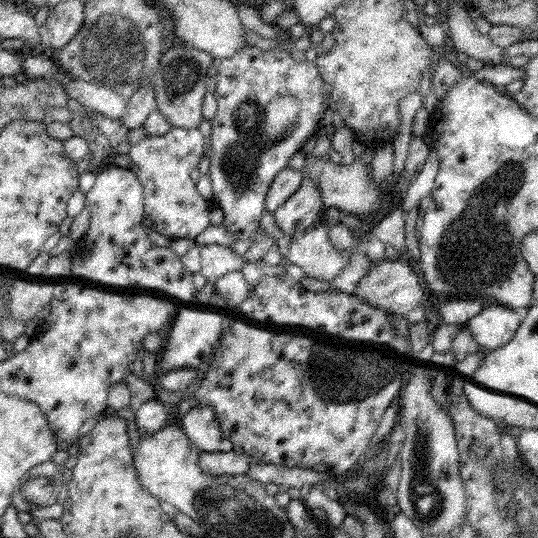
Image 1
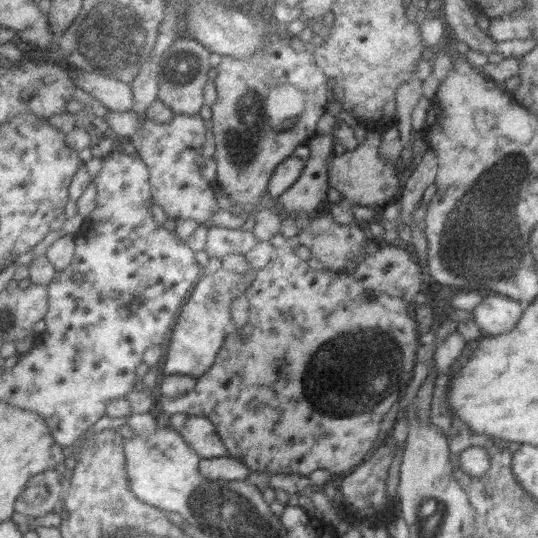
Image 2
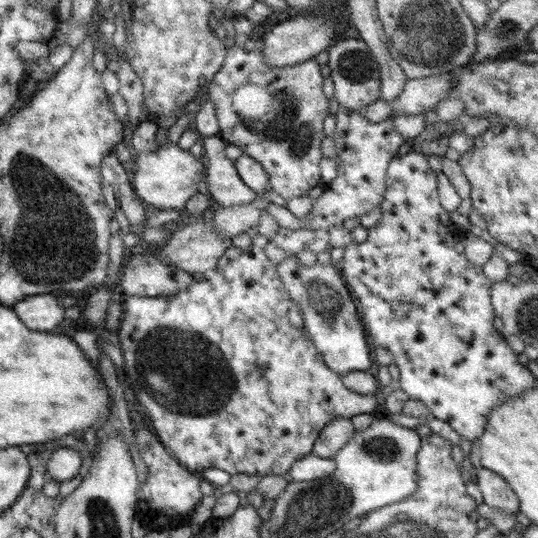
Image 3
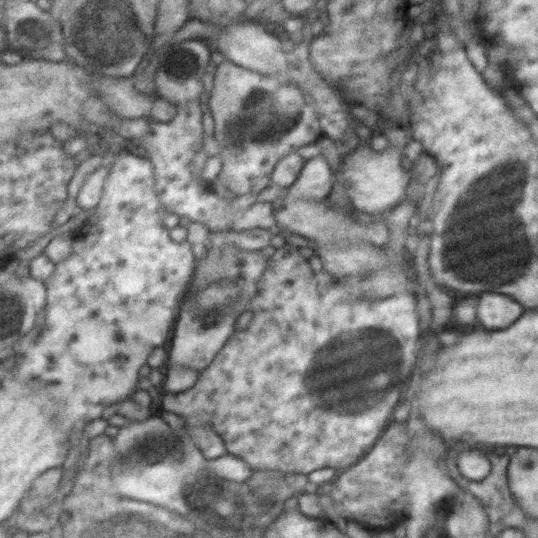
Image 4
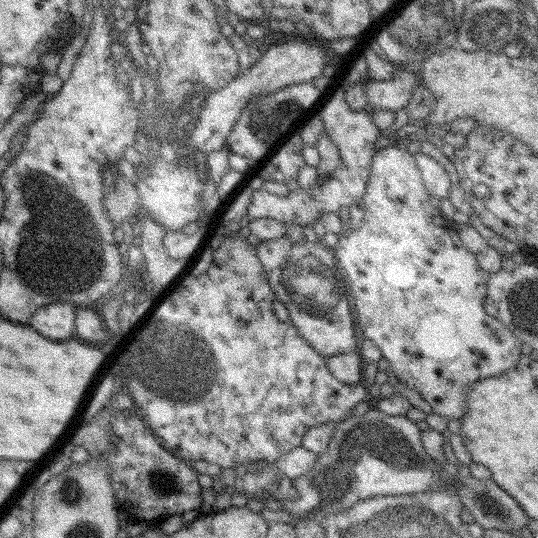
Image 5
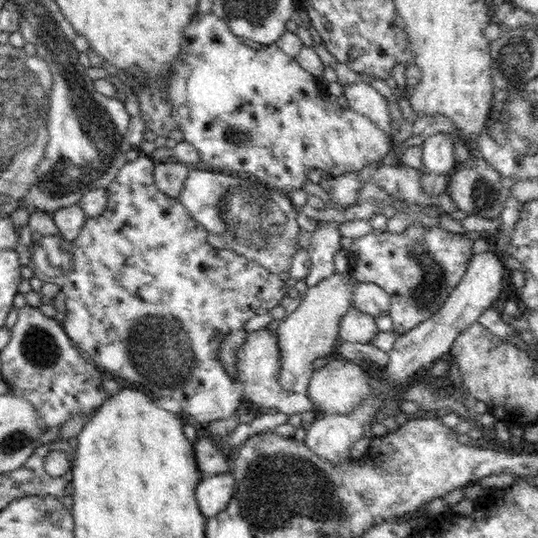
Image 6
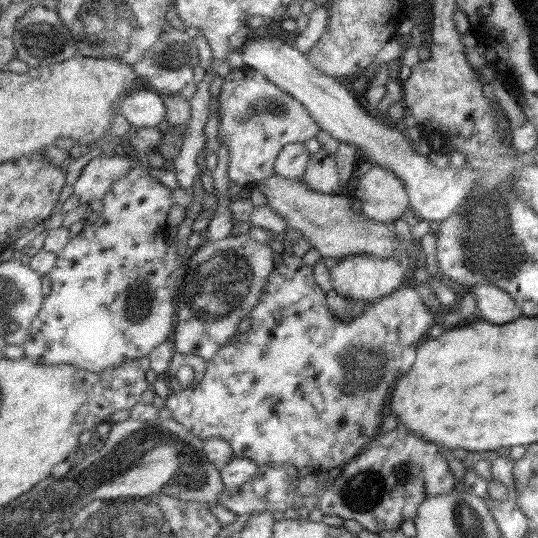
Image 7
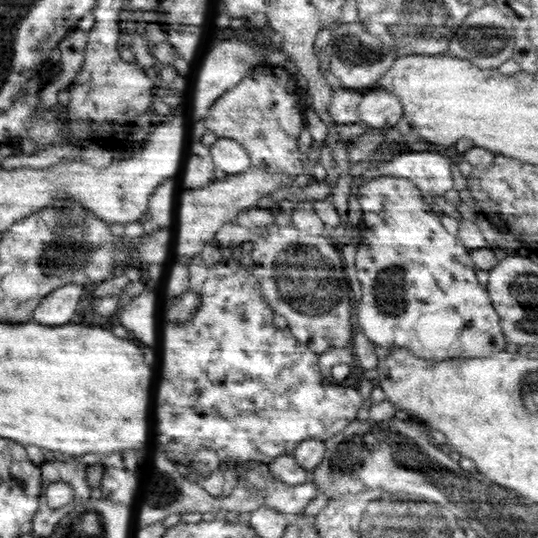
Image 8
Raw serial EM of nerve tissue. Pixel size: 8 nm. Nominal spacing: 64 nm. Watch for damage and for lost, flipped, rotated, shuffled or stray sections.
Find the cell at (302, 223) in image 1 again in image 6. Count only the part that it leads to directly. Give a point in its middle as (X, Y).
(355, 327)

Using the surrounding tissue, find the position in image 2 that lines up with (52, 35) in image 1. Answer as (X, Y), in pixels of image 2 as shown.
(55, 25)

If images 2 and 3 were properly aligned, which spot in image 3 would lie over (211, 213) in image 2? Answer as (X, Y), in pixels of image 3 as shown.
(326, 213)

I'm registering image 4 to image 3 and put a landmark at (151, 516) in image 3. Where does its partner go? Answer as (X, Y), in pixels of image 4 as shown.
(386, 516)

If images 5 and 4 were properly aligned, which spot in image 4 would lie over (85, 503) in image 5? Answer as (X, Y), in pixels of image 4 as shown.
(439, 514)

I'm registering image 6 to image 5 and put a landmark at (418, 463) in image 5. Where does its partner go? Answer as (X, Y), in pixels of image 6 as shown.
(81, 100)

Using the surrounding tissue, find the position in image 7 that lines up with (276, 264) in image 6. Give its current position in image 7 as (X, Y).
(262, 261)

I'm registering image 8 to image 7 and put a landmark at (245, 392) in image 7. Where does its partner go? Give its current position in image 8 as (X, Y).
(281, 390)

